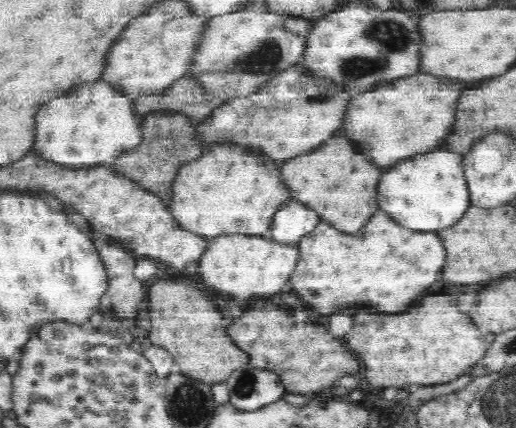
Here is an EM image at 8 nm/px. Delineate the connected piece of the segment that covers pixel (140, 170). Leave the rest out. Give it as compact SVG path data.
M149 113L140 117L140 140L133 148L121 153L108 168L155 198L166 201L171 196L171 182L180 165L196 160L202 155L203 144L191 138L193 123L187 117L177 114Z

